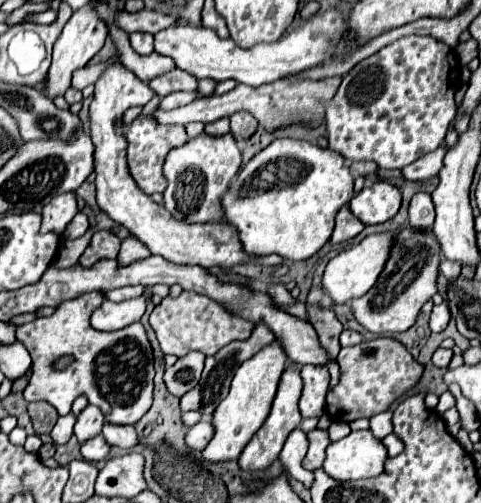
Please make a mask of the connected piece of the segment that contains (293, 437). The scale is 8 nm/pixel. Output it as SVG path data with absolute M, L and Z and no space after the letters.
M294 429L288 439L286 445L280 453L280 463L284 465L284 469L298 481L302 481L304 485L312 483L312 473L306 471L302 467L302 459L308 451L308 441L306 441L306 433L302 429Z

